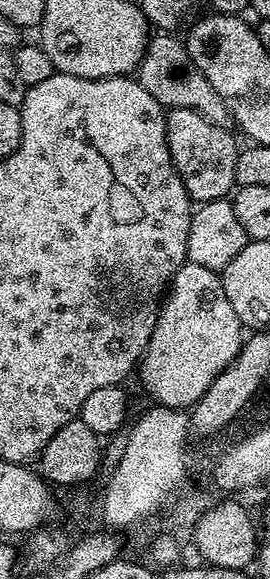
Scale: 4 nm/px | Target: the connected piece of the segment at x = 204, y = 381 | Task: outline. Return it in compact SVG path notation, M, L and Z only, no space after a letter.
M186 262L181 269L177 269L171 279L171 286L165 292L155 328L149 337L149 345L137 368L137 376L139 375L144 389L155 398L154 402L158 406L190 409L213 385L215 378L237 357L243 347L244 338L245 328L237 313L233 313L229 297L225 297L222 278L201 265Z

